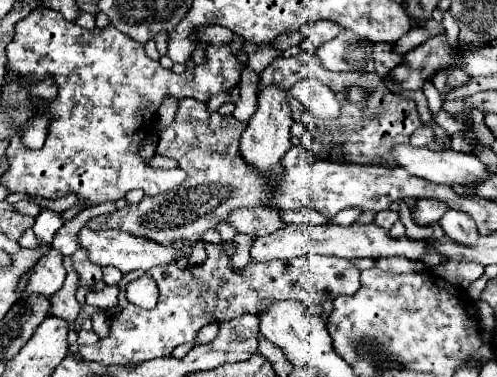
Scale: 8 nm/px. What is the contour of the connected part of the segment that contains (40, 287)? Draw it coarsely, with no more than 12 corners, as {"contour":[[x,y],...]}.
{"contour":[[50,250],[34,266],[22,300],[50,298],[66,278],[62,256]]}

